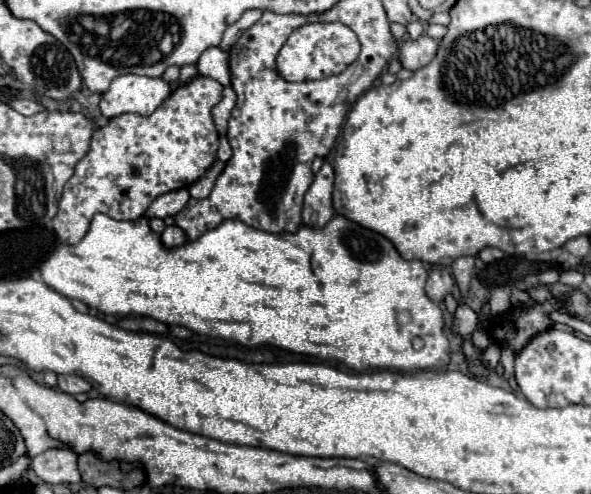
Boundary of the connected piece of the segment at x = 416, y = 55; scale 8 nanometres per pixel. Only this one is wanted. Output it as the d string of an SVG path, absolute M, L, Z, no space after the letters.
M427 34L419 36L417 40L407 40L407 42L399 48L401 66L407 68L407 70L411 70L411 72L427 66L427 64L435 58L437 46L439 46L439 42L433 40L433 38L429 38Z

